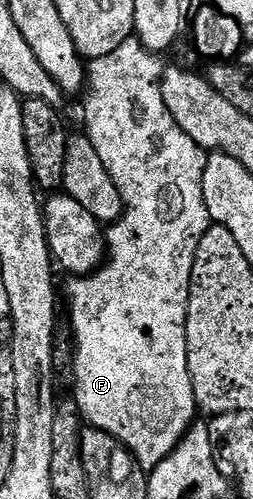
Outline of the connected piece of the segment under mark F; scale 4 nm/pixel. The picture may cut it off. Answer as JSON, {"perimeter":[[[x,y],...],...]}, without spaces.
{"perimeter":[[[132,38],[123,45],[119,45],[115,53],[107,53],[107,57],[99,57],[88,64],[87,92],[89,91],[89,96],[85,99],[83,131],[88,135],[91,145],[95,145],[95,153],[99,153],[99,161],[103,161],[111,181],[115,181],[121,200],[125,203],[125,210],[121,218],[108,224],[105,235],[107,254],[101,266],[92,274],[69,279],[69,319],[73,322],[73,343],[77,346],[77,356],[73,359],[73,371],[77,374],[77,395],[75,394],[77,410],[81,412],[88,426],[90,423],[91,426],[106,431],[106,436],[120,441],[122,448],[131,455],[133,451],[132,458],[146,473],[158,467],[177,448],[182,437],[188,433],[191,424],[196,420],[193,418],[198,418],[199,415],[187,361],[187,313],[189,312],[191,269],[195,265],[195,253],[199,249],[199,241],[203,241],[203,237],[209,232],[211,226],[207,201],[203,197],[203,169],[207,155],[198,143],[191,141],[191,137],[183,133],[183,129],[179,129],[175,117],[171,117],[161,92],[163,63],[157,59],[160,58],[154,52],[145,48],[136,38]]]}

